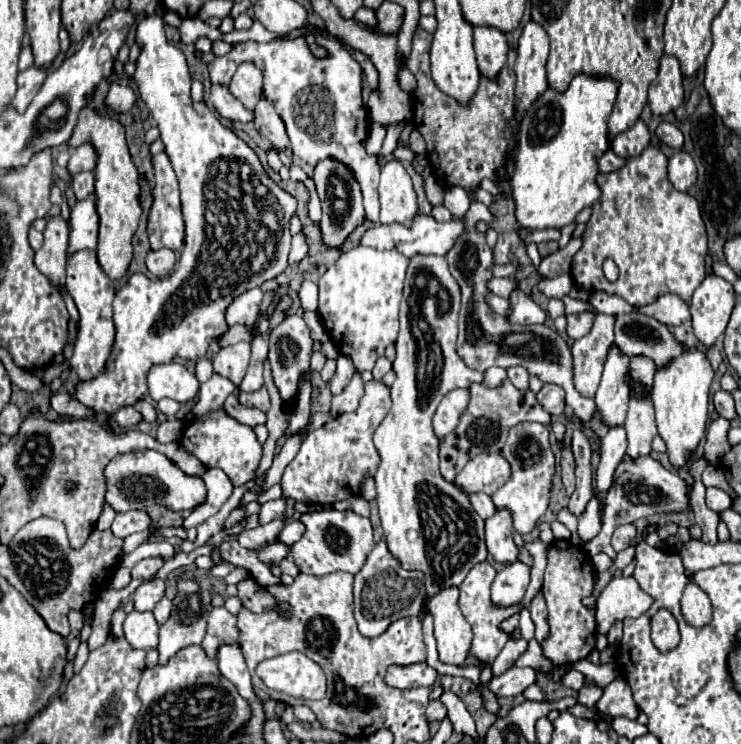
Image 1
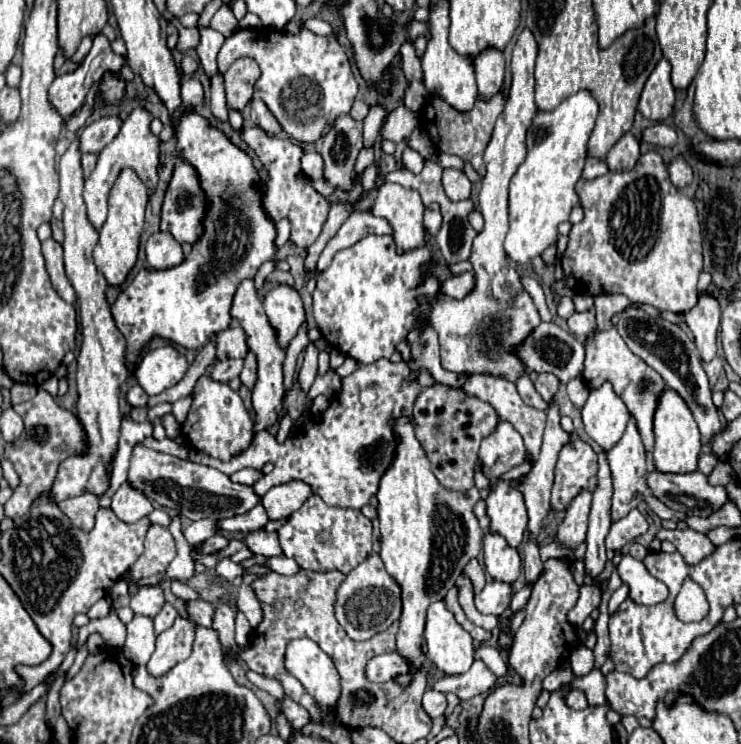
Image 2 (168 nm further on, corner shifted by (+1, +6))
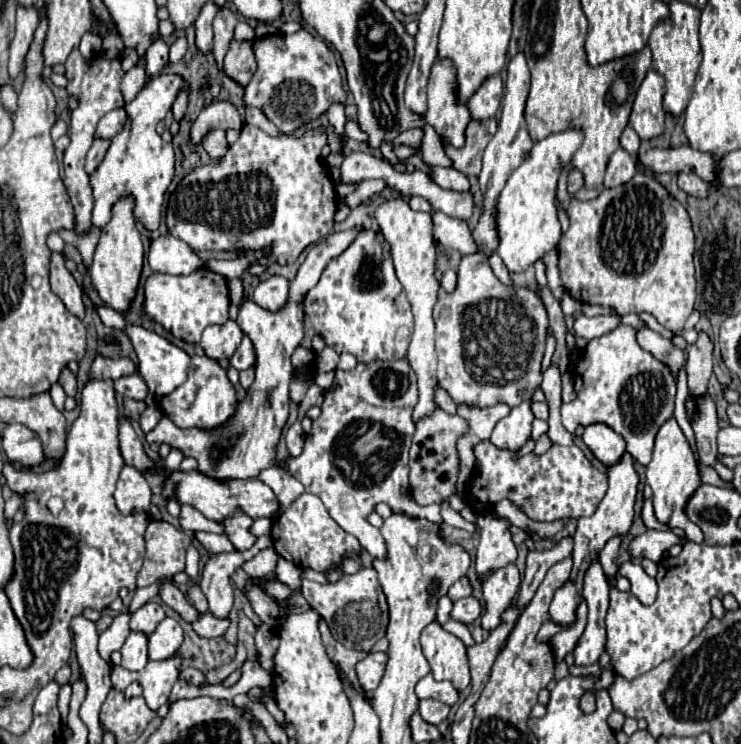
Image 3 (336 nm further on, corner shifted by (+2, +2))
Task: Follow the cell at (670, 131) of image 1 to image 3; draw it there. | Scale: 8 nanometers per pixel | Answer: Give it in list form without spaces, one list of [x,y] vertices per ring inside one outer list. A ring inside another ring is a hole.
[[[627,126],[623,132],[621,132],[619,142],[621,142],[621,148],[623,148],[623,150],[627,150],[631,156],[635,156],[635,154],[637,154],[639,144],[641,144],[639,136],[637,136],[637,134],[635,134],[635,130],[631,130],[629,126]]]

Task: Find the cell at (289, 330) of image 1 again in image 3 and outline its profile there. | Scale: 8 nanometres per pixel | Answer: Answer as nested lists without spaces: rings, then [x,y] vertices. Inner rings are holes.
[[[271,276],[259,282],[253,292],[253,300],[267,310],[277,310],[287,300],[287,286],[289,282],[283,276]]]

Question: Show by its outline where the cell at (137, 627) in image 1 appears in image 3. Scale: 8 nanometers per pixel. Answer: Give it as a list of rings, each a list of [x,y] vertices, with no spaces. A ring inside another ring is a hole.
[[[131,632],[121,648],[121,666],[127,670],[143,670],[147,662],[147,636]]]

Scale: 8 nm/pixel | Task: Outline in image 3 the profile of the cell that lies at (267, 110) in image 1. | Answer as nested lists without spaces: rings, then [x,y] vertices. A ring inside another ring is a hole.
[[[247,106],[247,110],[245,110],[245,122],[251,124],[251,126],[261,128],[269,136],[277,136],[279,134],[279,130],[275,128],[275,124],[261,110],[255,110],[253,106]]]

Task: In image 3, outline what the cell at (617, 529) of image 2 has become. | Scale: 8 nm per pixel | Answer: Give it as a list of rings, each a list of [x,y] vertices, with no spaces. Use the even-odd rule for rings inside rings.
[[[621,536],[619,538],[611,538],[611,542],[607,542],[607,546],[601,550],[599,554],[599,562],[603,566],[603,572],[609,580],[611,586],[615,586],[615,574],[617,574],[617,550],[619,550],[619,544],[621,544]]]

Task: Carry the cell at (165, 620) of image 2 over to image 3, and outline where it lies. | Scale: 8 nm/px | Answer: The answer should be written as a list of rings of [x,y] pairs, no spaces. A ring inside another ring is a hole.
[[[165,618],[149,636],[149,660],[167,660],[183,644],[183,628],[177,620]]]

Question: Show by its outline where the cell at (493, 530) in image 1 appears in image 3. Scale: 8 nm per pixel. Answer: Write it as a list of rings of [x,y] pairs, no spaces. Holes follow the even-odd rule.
[[[515,564],[505,566],[491,574],[491,578],[483,580],[483,598],[485,610],[481,616],[481,628],[491,632],[501,624],[501,614],[513,604],[513,598],[519,590],[519,570]]]

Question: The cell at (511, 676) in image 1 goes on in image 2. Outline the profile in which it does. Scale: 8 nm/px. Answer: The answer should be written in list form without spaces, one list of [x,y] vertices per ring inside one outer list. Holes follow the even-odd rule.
[[[474,660],[472,668],[466,674],[444,676],[434,684],[434,690],[454,692],[458,694],[460,700],[468,700],[478,694],[488,694],[496,686],[498,686],[496,674],[482,660]]]

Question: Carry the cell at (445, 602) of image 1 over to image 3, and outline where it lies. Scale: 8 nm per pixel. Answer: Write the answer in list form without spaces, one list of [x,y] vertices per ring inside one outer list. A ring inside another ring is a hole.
[[[431,622],[421,632],[421,646],[435,680],[449,680],[459,692],[469,686],[467,652],[457,636],[445,632],[439,622]]]

